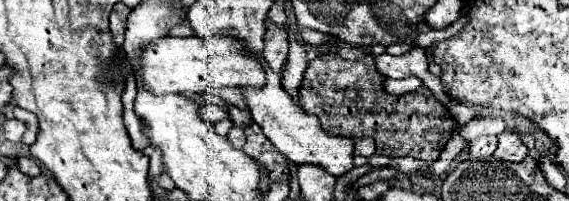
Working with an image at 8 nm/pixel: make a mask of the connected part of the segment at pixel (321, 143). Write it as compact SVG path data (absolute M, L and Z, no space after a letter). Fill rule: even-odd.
M265 64L265 74L267 74L267 84L261 92L245 92L245 100L251 108L251 116L261 126L263 134L275 144L275 148L281 154L285 154L297 166L319 164L333 176L343 176L345 172L349 172L349 166L353 166L351 162L353 140L323 132L319 126L319 120L313 114L307 114L295 102L291 102L291 96L281 86L279 74L269 70L267 64Z

